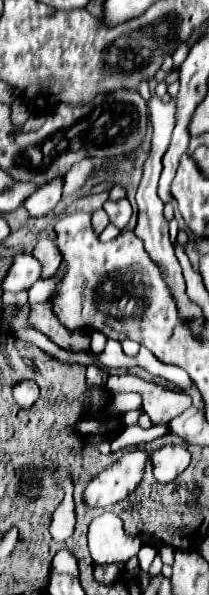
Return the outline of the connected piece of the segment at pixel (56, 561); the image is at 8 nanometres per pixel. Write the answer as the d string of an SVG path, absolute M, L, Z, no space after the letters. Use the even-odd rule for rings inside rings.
M67 549L59 551L59 553L53 557L53 569L59 569L59 573L75 573L75 575L79 575L77 559L75 559L73 553L69 553Z

